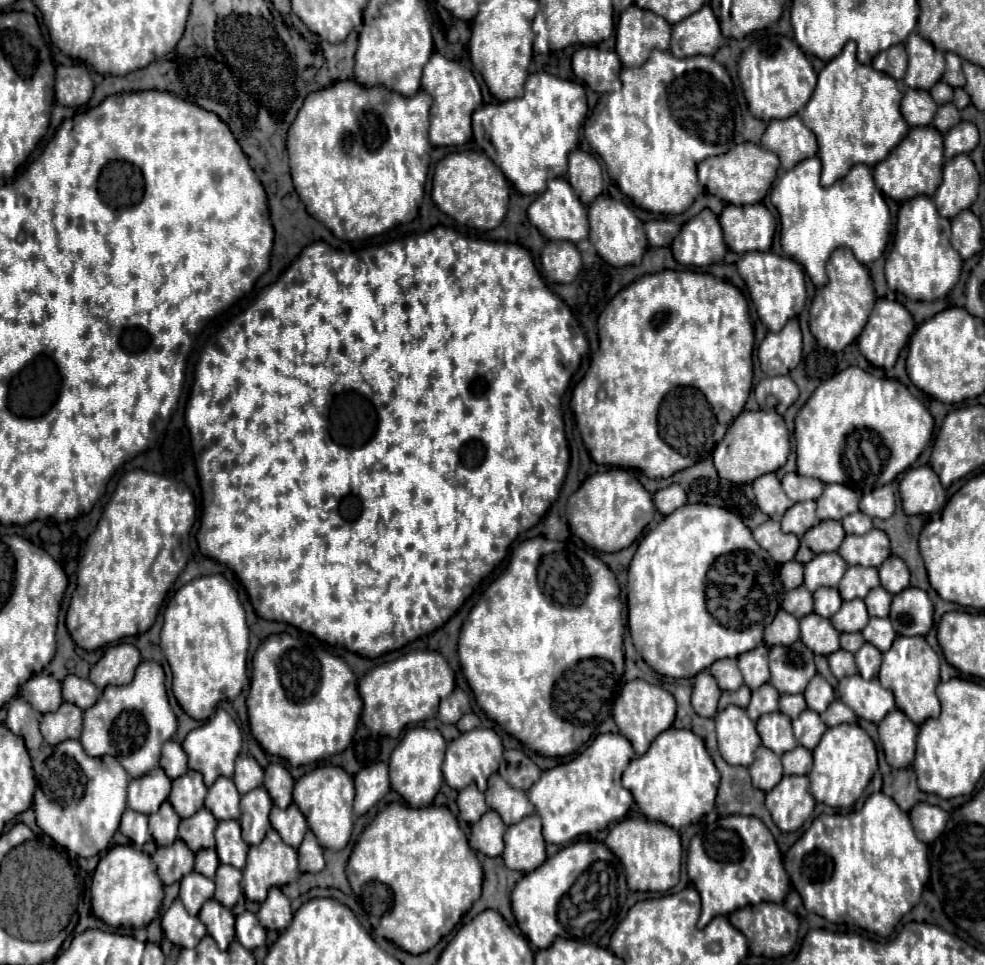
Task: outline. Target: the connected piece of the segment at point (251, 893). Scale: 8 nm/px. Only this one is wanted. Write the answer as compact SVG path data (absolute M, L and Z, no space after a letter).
M269 830L259 846L253 846L243 870L247 900L263 902L271 886L285 886L299 878L297 850L287 846L275 830Z

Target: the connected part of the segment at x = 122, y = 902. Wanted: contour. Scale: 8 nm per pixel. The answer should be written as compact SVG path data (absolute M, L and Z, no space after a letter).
M113 845L99 860L91 882L91 909L97 918L109 926L145 928L163 904L163 882L155 872L149 854L131 845Z

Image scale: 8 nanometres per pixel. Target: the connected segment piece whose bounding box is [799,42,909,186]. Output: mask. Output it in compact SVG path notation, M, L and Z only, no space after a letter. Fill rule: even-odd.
M847 42L843 52L825 64L819 72L817 88L811 100L799 112L803 124L811 128L819 142L817 156L823 164L823 186L831 186L835 180L843 178L855 164L879 164L903 140L903 136L907 136L909 126L899 110L901 98L903 92L899 90L895 78L877 72L873 66L859 64L853 42Z

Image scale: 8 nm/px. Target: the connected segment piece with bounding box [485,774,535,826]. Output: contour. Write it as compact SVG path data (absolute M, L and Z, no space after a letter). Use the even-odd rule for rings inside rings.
M499 774L491 776L485 796L487 796L487 806L491 810L497 810L497 814L507 826L517 824L521 818L535 814L535 808L527 800L527 794L519 792L517 788L511 788Z

